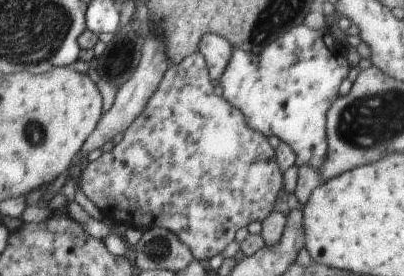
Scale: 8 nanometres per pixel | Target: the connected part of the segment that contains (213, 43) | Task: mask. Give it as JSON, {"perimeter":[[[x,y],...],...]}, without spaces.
{"perimeter":[[[215,32],[205,33],[201,37],[198,52],[205,58],[211,80],[221,79],[225,67],[229,65],[233,49],[234,47],[227,39]]]}

